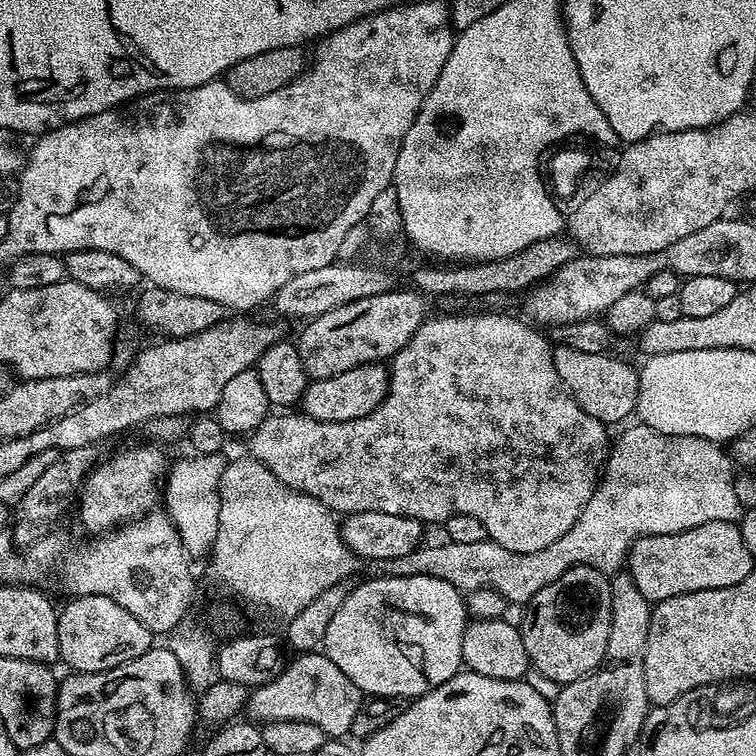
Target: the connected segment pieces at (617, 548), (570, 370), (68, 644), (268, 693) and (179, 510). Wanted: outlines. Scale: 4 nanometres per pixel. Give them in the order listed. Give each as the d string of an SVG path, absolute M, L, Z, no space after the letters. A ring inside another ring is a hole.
M639 422L633 428L625 427L620 437L615 437L606 457L606 475L596 485L596 492L586 502L586 510L578 514L578 522L558 538L558 542L550 542L546 550L534 550L534 554L518 554L506 550L506 546L498 546L494 541L456 540L453 544L432 544L415 548L410 554L393 560L371 561L377 577L381 576L429 576L442 578L442 582L450 582L450 586L467 594L480 588L488 588L504 596L513 605L527 605L542 590L542 586L550 586L566 570L574 566L589 564L599 572L615 574L625 567L626 557L636 540L643 536L658 534L678 534L682 530L690 530L694 526L702 526L706 522L719 520L739 521L742 507L734 490L734 460L727 451L724 452L719 443L703 440L697 436L671 436L658 430L650 430L650 426Z
M565 344L553 347L552 350L554 370L558 370L558 378L562 378L574 402L578 402L578 406L582 406L590 418L598 418L598 422L605 426L623 425L623 420L635 413L640 381L640 373L635 367L632 369L626 361L612 355L608 352L574 350Z
M77 596L69 601L65 608L59 609L56 621L58 622L59 659L63 662L65 660L72 667L69 669L73 673L105 672L114 666L122 666L142 654L146 654L146 650L153 647L154 633L146 626L142 626L142 622L138 622L138 618L134 618L134 614L130 614L130 610L118 606L118 602L114 602L108 596Z
M309 651L295 658L297 660L287 661L282 674L278 674L278 678L251 689L250 703L246 709L247 715L252 715L253 717L249 717L256 722L270 720L311 722L314 726L318 726L318 730L324 732L325 737L344 738L344 735L355 726L356 719L360 716L362 693L358 690L358 686L354 686L354 682L350 682L350 678L346 678L346 674L342 674L342 670L338 670L338 666L334 666L334 662L330 662L330 658L325 656L323 651Z
M215 452L209 456L189 455L169 467L169 473L165 479L165 487L162 500L165 509L178 530L179 537L189 557L207 557L214 546L214 538L218 538L218 510L220 509L220 479L224 473L225 457L221 453Z

